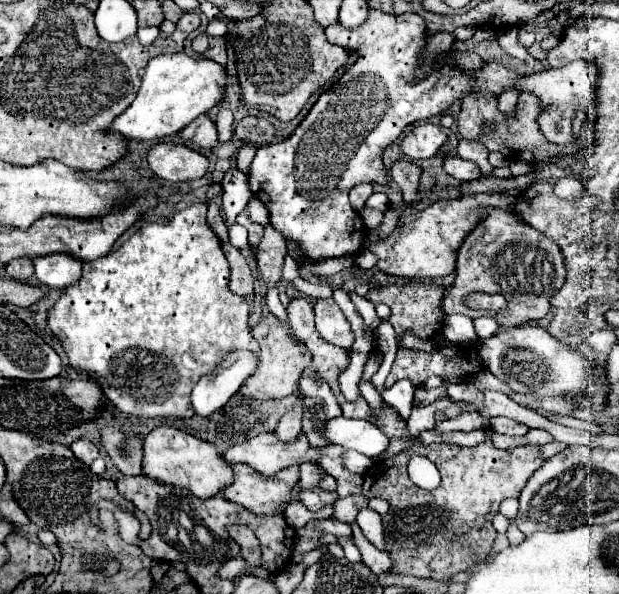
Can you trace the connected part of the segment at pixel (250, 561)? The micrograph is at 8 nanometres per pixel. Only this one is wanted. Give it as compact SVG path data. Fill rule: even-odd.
M230 526L228 532L240 544L240 556L246 560L246 566L248 566L246 572L238 574L238 578L240 578L244 574L250 574L254 568L258 568L262 564L260 542L258 542L258 538L254 536L254 532L248 526Z

